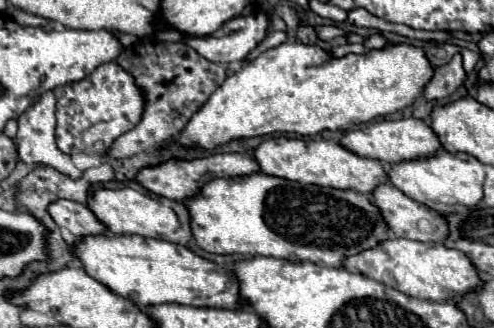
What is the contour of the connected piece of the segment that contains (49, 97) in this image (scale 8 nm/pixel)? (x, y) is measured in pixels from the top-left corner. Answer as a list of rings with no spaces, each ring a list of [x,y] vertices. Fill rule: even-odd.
[[[45,92],[37,98],[35,104],[31,104],[19,118],[19,130],[17,130],[17,150],[19,150],[19,160],[23,160],[25,164],[45,164],[45,166],[53,166],[55,170],[71,176],[71,178],[79,178],[81,170],[77,170],[71,162],[71,158],[67,154],[63,154],[57,144],[55,144],[55,94],[53,92]]]

